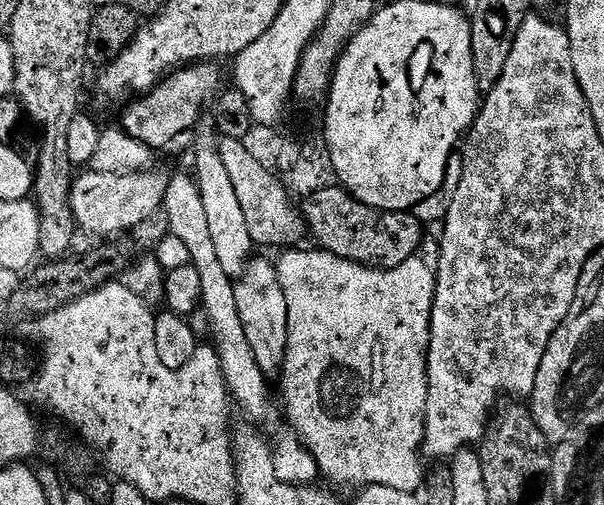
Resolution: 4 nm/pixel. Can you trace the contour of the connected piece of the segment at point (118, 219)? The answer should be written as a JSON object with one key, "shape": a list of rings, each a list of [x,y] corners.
{"shape":[[[88,169],[71,183],[71,211],[75,217],[75,225],[87,234],[123,234],[126,230],[135,230],[142,222],[147,222],[155,213],[163,210],[163,202],[167,199],[168,179],[154,174],[154,169],[140,170],[137,174],[102,174]]]}

